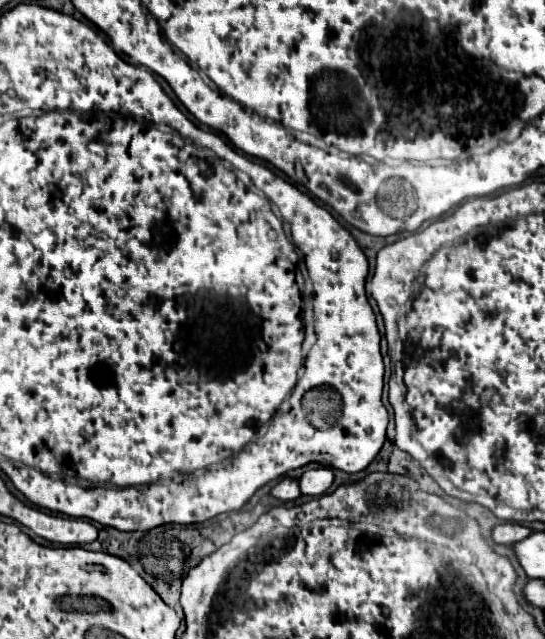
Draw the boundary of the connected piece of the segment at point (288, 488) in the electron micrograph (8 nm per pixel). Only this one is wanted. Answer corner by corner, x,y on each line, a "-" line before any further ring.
283,479
281,483
277,483
273,489
271,489
271,495
283,503
287,501
295,501
301,493
299,493
299,481
297,479

